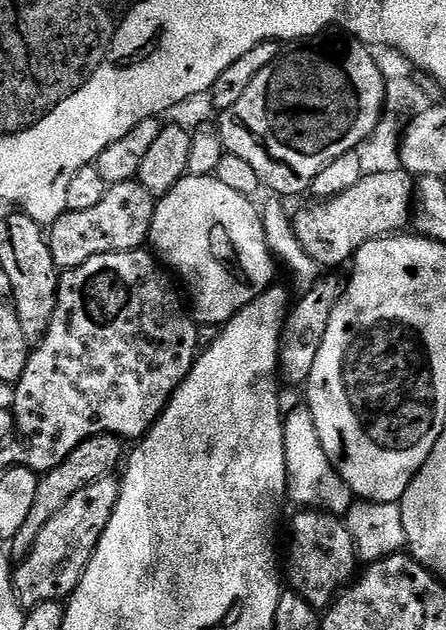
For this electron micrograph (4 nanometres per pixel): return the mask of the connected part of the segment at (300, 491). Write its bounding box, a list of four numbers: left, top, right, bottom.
[277,386,355,514]

